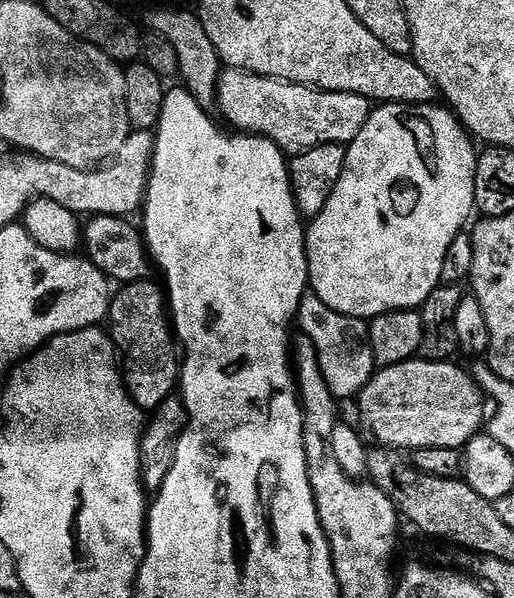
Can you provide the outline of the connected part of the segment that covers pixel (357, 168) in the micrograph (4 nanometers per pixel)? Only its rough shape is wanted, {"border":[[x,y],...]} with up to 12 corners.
{"border":[[382,103],[309,222],[332,311],[421,310],[475,212],[449,108]]}

